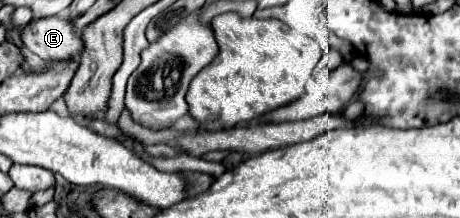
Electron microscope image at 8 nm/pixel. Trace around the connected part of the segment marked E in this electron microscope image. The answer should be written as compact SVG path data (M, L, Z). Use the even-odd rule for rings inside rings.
M67 16L33 20L21 28L21 38L31 52L47 63L75 60L85 48L83 38L75 34L75 26Z

